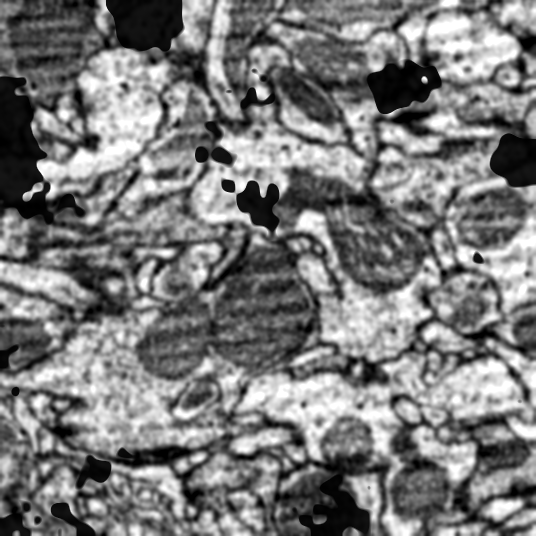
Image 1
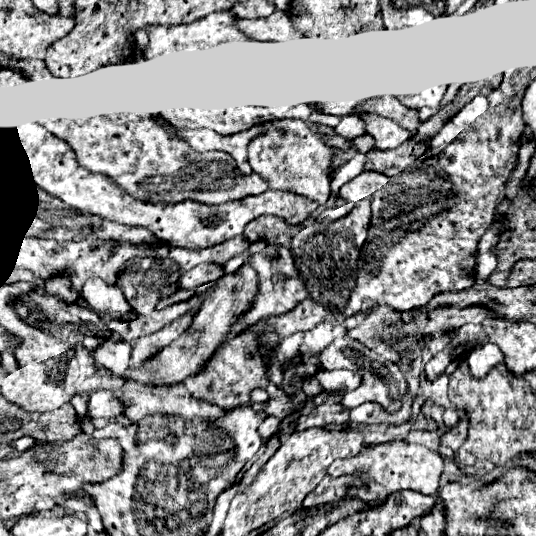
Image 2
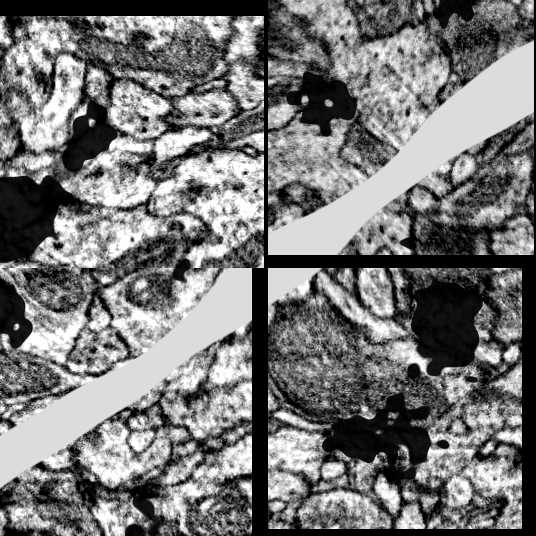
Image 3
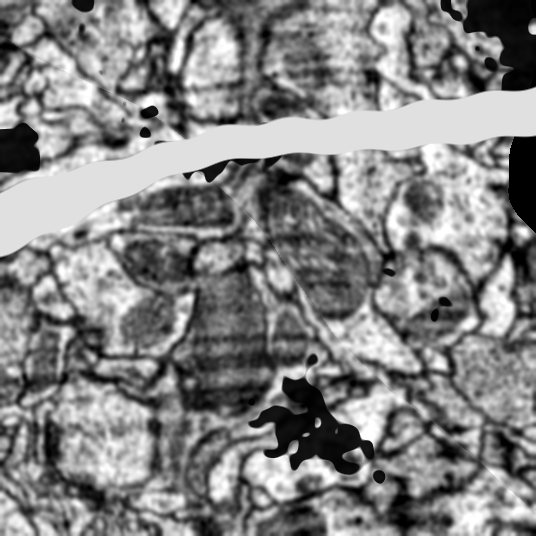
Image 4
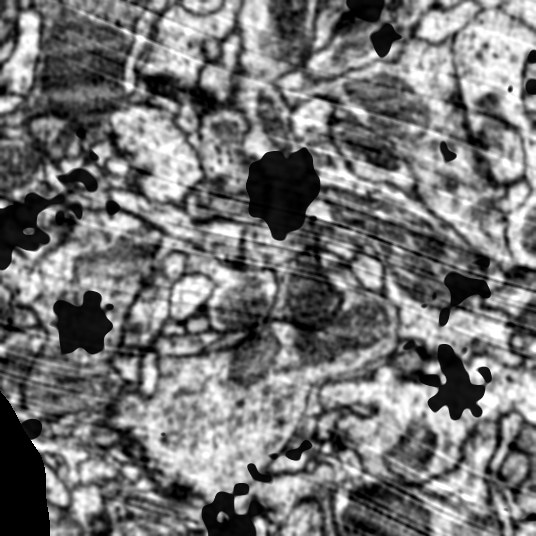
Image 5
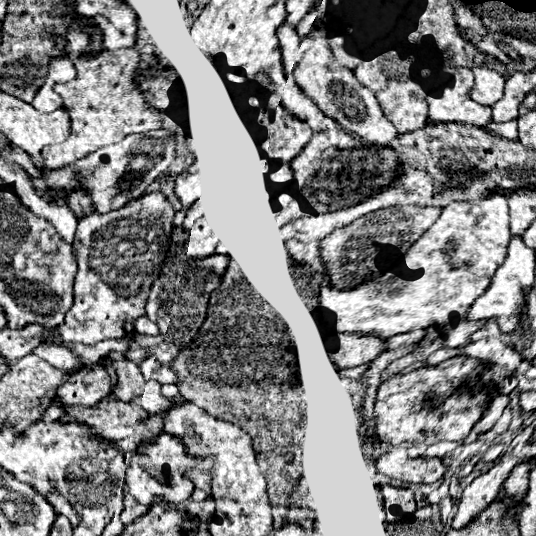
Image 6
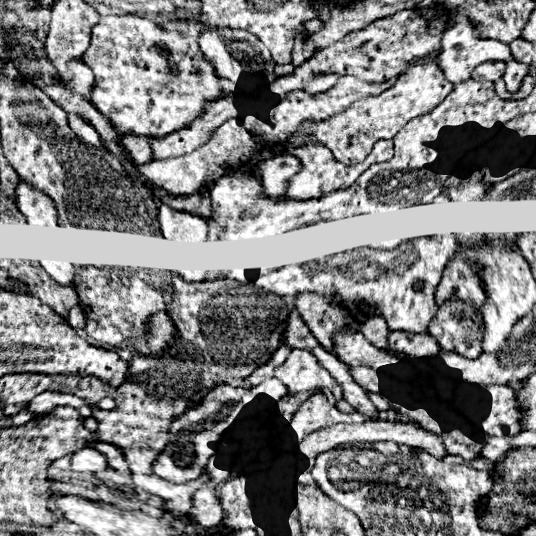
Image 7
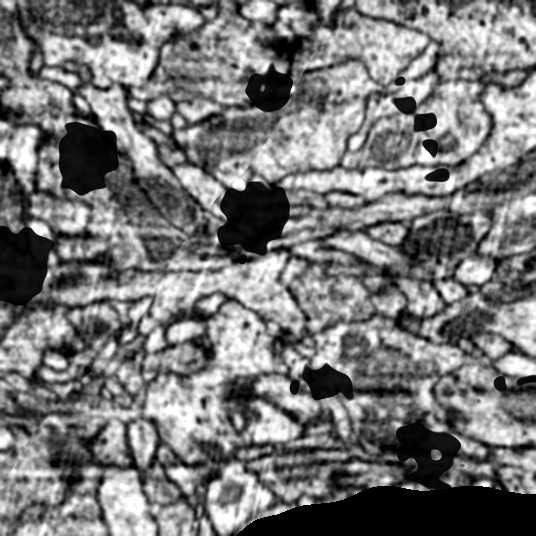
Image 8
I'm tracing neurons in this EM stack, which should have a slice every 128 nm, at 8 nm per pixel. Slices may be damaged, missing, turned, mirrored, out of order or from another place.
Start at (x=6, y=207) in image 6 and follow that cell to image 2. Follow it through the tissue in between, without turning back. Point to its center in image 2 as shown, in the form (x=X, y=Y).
(x=144, y=281)

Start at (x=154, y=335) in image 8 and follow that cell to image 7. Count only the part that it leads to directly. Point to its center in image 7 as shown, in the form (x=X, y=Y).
(x=227, y=405)

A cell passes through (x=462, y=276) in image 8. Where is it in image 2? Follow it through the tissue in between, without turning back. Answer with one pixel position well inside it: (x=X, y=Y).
(x=100, y=296)

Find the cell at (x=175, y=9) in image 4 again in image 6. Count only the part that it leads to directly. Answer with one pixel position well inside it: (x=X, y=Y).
(x=337, y=94)

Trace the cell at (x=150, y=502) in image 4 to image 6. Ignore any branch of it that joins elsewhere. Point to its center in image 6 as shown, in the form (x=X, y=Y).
(x=395, y=463)

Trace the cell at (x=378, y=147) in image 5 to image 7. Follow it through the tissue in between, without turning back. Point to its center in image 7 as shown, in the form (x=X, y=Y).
(x=237, y=56)

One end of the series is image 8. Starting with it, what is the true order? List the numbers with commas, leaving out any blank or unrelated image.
8, 2, 7, 3, 1, 5, 4, 6

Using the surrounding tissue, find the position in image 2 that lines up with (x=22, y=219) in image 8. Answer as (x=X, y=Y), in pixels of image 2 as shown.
(x=496, y=257)

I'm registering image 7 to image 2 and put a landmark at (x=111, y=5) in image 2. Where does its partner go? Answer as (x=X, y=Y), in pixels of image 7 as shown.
(x=477, y=31)

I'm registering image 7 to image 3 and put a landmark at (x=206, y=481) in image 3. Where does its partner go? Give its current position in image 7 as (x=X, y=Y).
(x=358, y=431)

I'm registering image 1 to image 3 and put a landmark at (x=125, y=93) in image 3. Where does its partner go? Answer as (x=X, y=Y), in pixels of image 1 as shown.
(x=393, y=43)

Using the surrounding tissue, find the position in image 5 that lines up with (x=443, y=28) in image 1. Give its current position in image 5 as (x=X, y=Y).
(x=473, y=31)

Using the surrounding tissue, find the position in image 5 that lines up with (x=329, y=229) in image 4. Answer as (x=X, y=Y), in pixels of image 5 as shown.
(x=446, y=249)

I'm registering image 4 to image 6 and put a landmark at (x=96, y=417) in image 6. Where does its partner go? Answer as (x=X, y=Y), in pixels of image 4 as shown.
(x=399, y=448)

